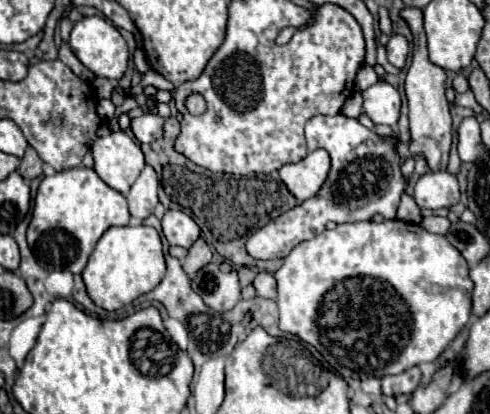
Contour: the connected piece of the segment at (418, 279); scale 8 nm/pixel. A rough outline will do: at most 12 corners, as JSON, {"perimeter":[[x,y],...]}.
{"perimeter":[[339,224],[275,272],[341,378],[435,362],[471,316],[445,236]]}

